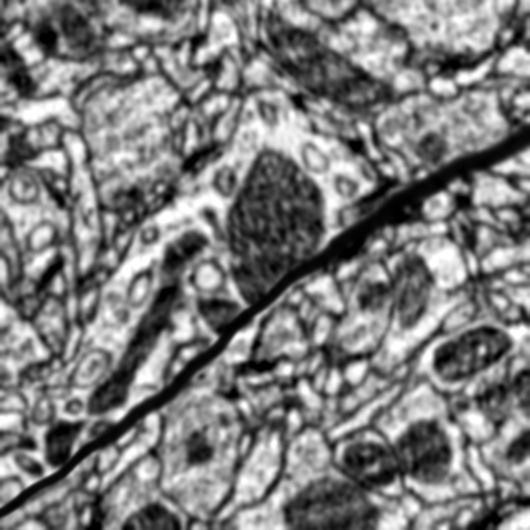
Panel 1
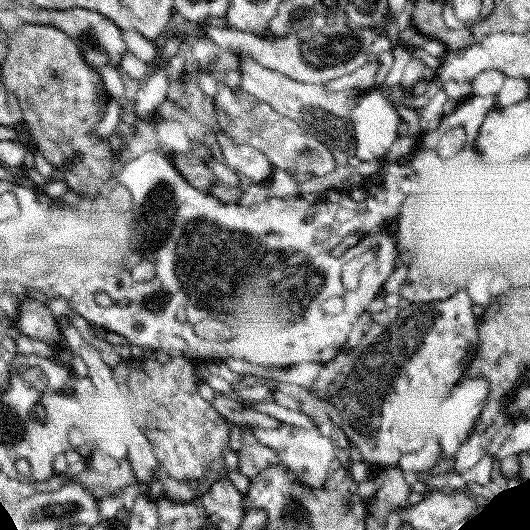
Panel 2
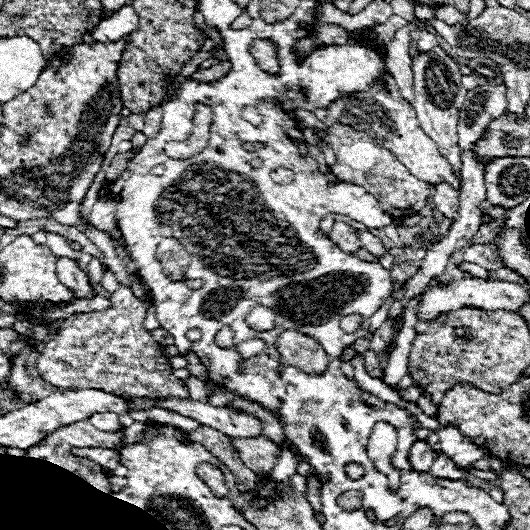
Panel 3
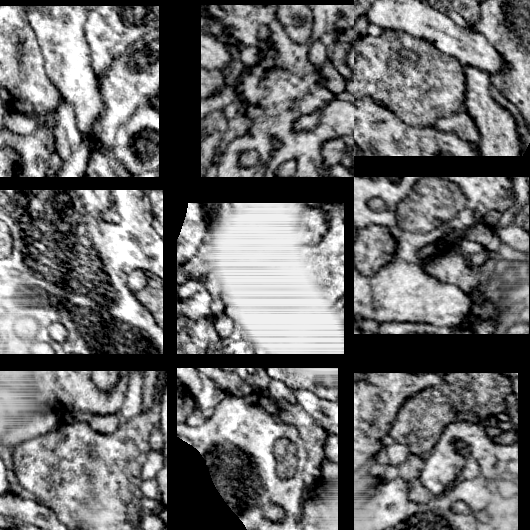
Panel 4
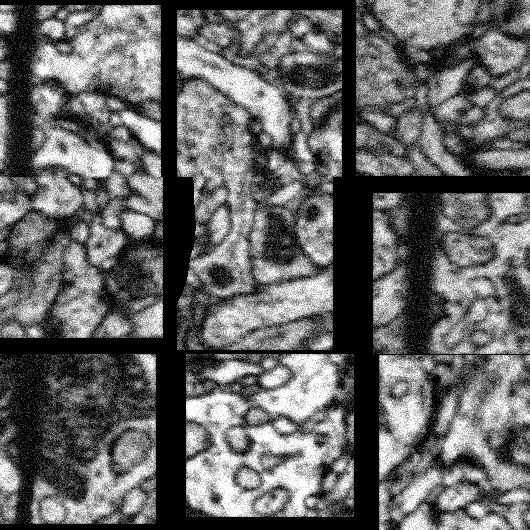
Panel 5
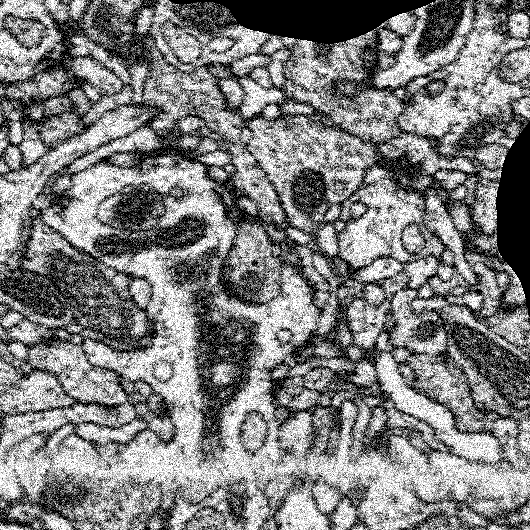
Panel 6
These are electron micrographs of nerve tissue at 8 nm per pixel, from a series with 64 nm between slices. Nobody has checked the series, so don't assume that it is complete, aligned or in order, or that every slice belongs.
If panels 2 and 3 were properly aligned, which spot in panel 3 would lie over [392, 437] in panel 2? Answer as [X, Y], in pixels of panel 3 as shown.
[14, 160]

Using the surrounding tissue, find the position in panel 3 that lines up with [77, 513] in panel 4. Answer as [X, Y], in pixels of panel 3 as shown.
[114, 382]

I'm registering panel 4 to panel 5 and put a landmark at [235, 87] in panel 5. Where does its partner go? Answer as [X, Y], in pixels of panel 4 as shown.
[426, 29]

